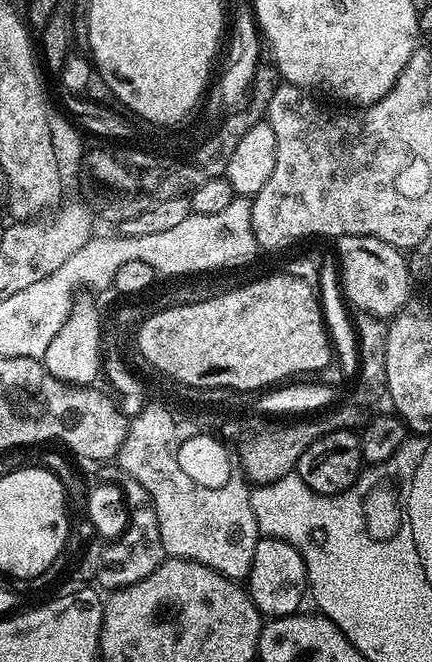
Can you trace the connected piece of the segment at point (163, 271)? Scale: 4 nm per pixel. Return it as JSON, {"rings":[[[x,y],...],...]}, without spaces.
{"rings":[[[234,200],[220,212],[193,212],[173,228],[155,234],[136,236],[136,244],[140,244],[136,252],[140,252],[140,256],[132,256],[132,259],[150,264],[163,277],[190,274],[194,271],[208,272],[222,267],[230,270],[234,268],[236,258],[244,258],[244,255],[252,251],[253,240],[251,219],[246,216],[240,218],[239,201]]]}

